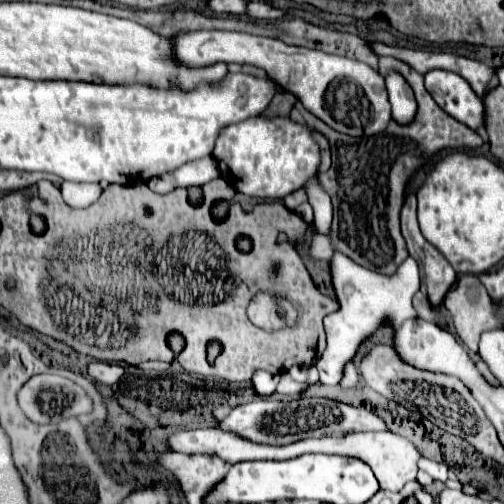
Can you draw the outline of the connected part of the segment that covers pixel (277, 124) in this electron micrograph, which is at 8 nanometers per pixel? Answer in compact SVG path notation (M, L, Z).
M253 116L243 122L225 126L215 142L213 156L221 176L241 194L263 200L281 200L303 188L317 172L321 156L317 156L315 130L307 124L297 124L289 116L267 118Z

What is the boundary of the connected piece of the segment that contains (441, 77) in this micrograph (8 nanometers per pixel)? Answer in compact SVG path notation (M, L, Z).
M433 70L425 76L425 86L433 100L459 122L473 130L483 124L483 100L455 72Z

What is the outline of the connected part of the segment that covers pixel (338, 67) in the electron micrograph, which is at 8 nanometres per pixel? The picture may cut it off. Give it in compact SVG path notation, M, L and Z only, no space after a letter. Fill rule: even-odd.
M227 30L177 32L173 34L173 40L173 58L183 66L199 68L211 66L215 62L265 66L265 72L275 78L277 84L281 84L285 90L297 94L309 112L343 134L373 136L383 132L391 120L391 104L387 100L385 80L377 70L363 62L331 56L319 50L289 46L277 38L263 38Z

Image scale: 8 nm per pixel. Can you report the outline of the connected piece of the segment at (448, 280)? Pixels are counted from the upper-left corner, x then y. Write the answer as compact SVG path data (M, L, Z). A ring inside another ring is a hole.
M411 192L407 194L401 210L401 232L407 242L409 256L419 262L423 290L427 292L431 304L437 308L441 306L445 292L455 284L457 274L447 262L447 258L443 258L443 254L439 254L439 250L435 250L435 246L431 246L423 238L417 226L415 210L417 210L417 198L415 198L415 192Z

